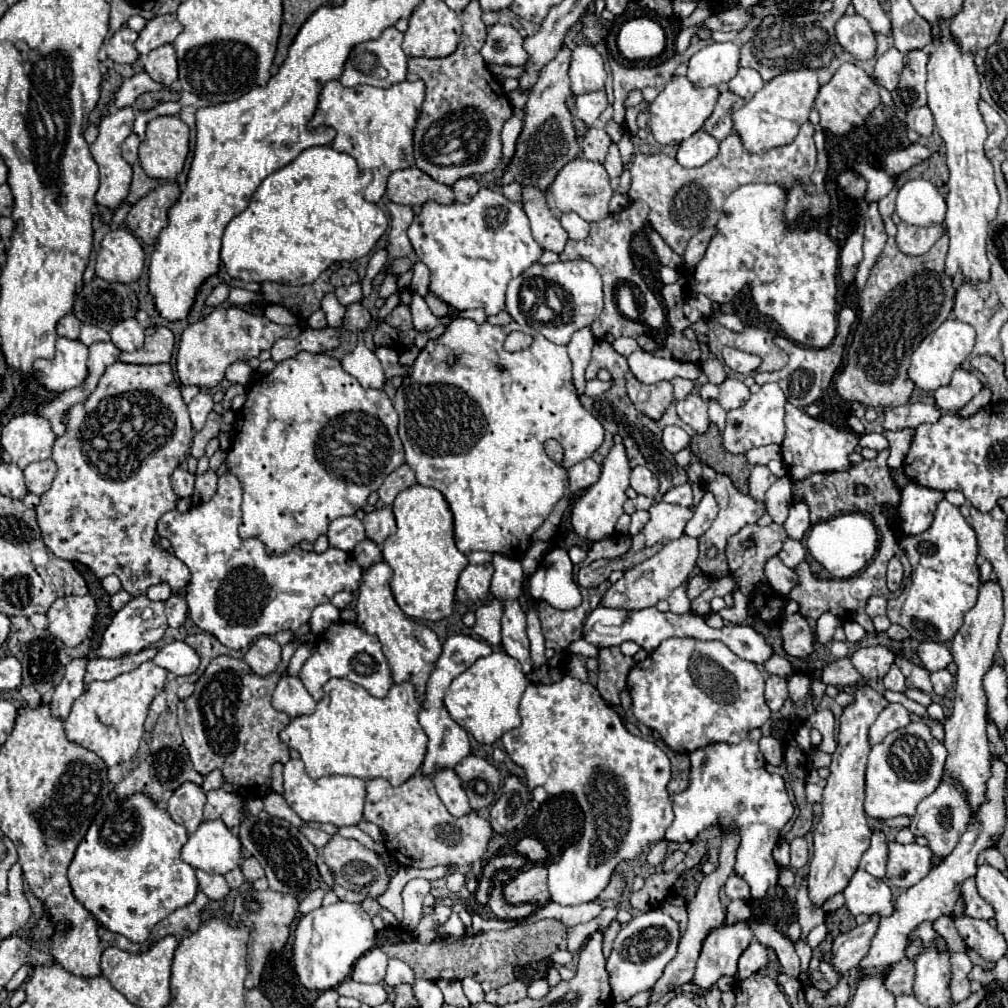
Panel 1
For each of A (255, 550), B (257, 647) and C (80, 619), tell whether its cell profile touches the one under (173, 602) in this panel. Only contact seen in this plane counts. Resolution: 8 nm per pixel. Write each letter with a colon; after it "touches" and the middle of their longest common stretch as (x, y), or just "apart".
A: touches (187, 604)
B: apart
C: apart

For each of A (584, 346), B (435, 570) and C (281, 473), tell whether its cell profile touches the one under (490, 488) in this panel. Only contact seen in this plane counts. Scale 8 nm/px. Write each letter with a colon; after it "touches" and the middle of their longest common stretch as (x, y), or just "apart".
A: touches (571, 370)
B: touches (450, 511)
C: touches (397, 430)

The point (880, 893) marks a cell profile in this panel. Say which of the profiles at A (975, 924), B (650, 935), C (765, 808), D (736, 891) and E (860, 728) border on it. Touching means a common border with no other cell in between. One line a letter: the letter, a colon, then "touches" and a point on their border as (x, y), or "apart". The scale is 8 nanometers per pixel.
A: apart
B: apart
C: apart
D: apart
E: touches (849, 880)

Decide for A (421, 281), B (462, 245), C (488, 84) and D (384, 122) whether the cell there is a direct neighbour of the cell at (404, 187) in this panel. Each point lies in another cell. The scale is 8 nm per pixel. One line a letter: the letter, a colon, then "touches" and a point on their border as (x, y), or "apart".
A: apart
B: touches (436, 203)
C: touches (431, 177)
D: touches (392, 173)

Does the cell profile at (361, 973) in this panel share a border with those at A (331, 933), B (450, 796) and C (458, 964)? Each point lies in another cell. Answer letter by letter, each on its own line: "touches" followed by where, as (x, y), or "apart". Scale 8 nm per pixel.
A: touches (358, 958)
B: apart
C: touches (384, 952)

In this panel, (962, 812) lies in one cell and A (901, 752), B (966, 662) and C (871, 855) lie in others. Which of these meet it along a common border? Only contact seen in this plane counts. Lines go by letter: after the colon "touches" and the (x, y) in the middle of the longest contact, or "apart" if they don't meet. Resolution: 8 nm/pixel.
A: touches (924, 798)
B: touches (969, 807)
C: apart

